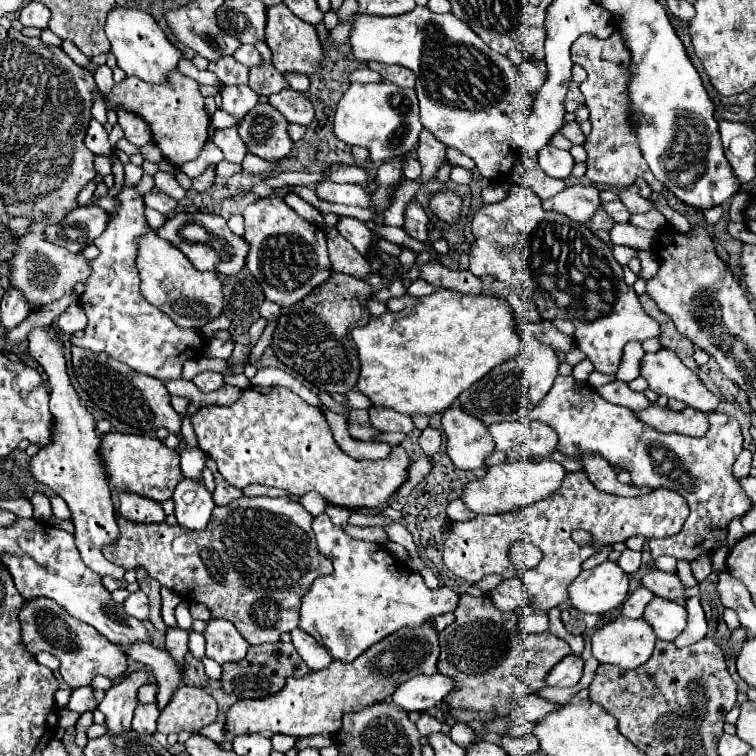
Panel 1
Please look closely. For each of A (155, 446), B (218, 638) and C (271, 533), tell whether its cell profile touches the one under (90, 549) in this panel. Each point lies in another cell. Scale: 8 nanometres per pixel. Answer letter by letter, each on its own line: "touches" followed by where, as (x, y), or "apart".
A: touches (103, 462)
B: apart
C: touches (113, 542)

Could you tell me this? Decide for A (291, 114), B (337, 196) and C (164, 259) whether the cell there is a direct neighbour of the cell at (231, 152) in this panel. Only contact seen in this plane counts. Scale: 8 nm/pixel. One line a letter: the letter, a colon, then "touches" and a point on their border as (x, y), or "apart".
A: apart
B: apart
C: apart

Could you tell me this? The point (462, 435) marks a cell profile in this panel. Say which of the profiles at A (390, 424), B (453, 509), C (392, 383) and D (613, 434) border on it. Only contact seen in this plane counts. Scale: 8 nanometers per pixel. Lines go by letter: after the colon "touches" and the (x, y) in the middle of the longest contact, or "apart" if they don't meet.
A: apart
B: apart
C: touches (448, 407)
D: apart

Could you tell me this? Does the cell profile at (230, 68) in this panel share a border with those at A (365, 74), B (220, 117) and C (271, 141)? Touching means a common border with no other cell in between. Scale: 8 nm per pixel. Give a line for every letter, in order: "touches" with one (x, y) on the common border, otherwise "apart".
A: apart
B: apart
C: apart

